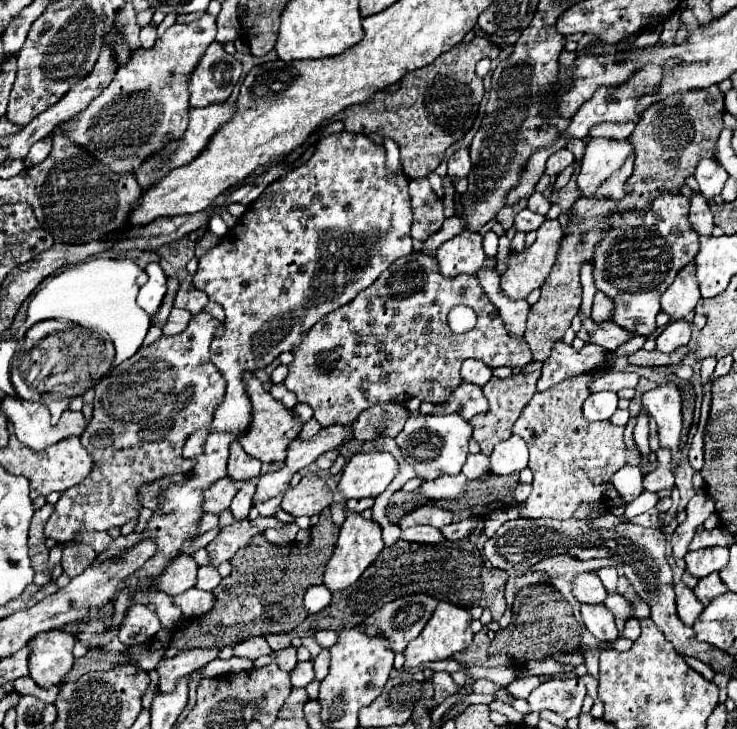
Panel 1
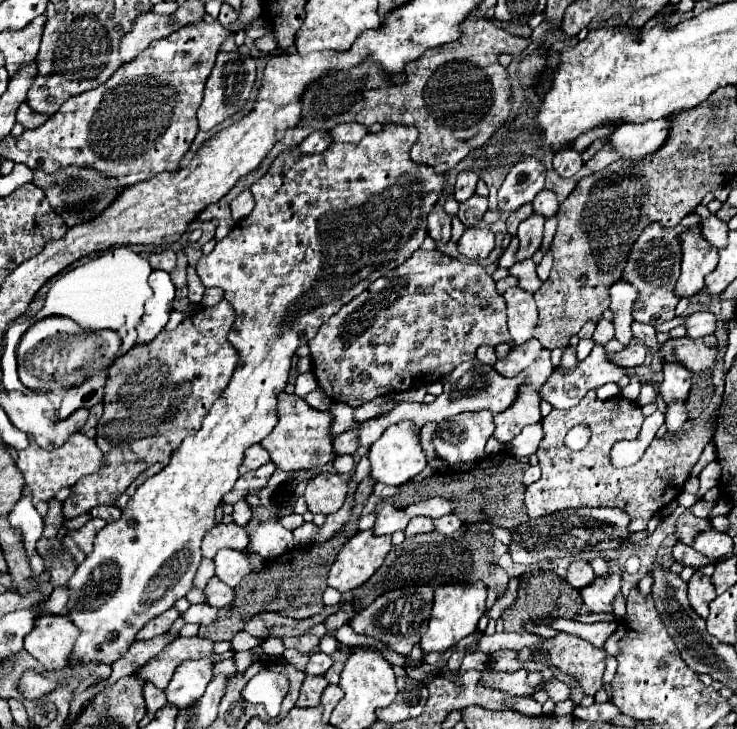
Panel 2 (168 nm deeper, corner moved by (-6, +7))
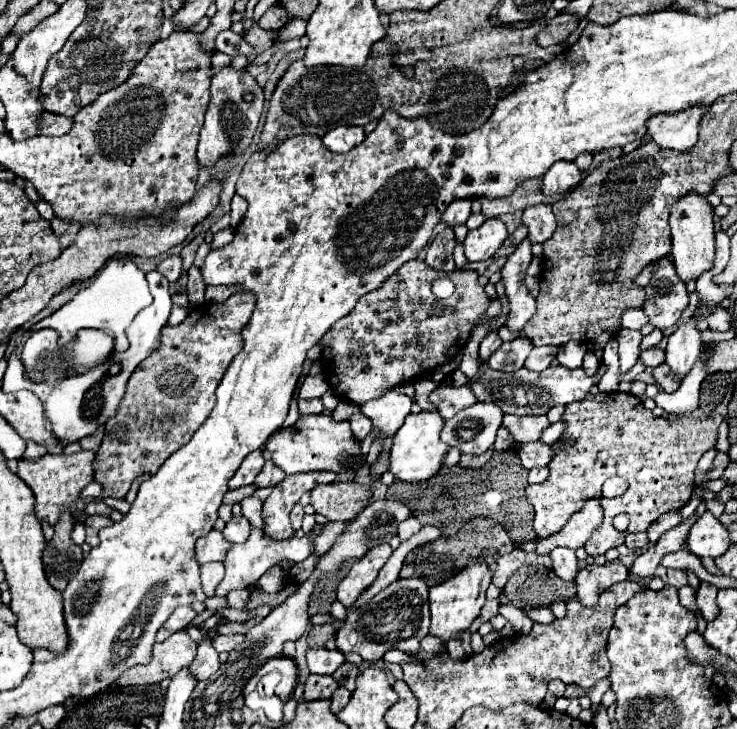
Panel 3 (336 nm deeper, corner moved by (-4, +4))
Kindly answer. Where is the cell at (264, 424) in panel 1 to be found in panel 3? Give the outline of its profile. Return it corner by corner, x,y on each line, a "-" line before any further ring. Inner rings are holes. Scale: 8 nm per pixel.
308,415
300,417
294,427
280,429
268,445
266,451
272,455
276,467
284,473
308,473
308,471
336,471
336,473
358,473
366,457
362,453
360,441
354,437
348,421
334,421
330,415

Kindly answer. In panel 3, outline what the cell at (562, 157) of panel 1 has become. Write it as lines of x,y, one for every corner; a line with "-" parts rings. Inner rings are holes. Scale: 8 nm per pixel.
568,161
554,163
542,179
542,193
548,197
568,193
582,181
582,177
584,175
580,173
580,169
574,163
568,163

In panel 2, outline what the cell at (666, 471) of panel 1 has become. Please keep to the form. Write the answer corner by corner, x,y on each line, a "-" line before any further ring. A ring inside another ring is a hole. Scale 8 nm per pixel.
670,404
668,410
666,410
668,434
676,436
682,430
684,422
686,422
686,408
684,408
684,404

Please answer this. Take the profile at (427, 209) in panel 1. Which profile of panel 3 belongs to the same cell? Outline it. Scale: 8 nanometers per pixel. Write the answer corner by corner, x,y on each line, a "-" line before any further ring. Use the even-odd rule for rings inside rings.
446,227
440,235
436,235
436,239
432,241
432,245
428,247
428,253
426,253
426,263
436,269
436,271
446,271
446,273
452,273
456,267
454,267
454,231
450,227

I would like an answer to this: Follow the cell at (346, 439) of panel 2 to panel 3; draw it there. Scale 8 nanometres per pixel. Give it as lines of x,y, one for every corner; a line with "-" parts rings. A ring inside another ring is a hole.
364,413
352,415
350,417
350,425
352,425
352,431
354,431
356,439
364,439
372,431
372,421

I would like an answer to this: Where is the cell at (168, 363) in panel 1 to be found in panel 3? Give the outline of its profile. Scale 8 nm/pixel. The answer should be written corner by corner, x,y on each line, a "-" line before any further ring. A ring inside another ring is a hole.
250,291
236,293
228,297
228,301
224,303
200,305
198,309
192,309
190,315
180,325
176,327
166,325
162,329
160,347
148,359
144,359
132,373
126,395
120,403
120,411
116,417
112,417
106,423
104,431
106,435
94,459
94,479
106,487
106,499
108,497
124,499
136,477
144,473
154,475
162,467
162,463
180,447
184,447
190,441
190,437
196,433
196,429
206,421
216,403
214,391
218,383
222,381
230,361
242,351
244,341
240,331
248,323
254,305
256,297

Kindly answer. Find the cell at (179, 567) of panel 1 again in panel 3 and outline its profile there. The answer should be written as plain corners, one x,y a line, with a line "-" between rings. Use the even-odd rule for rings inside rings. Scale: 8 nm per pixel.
206,563
200,567
200,573
202,573
202,587
204,587
204,593
208,597
214,595
214,589
216,585
222,581
224,577
224,563

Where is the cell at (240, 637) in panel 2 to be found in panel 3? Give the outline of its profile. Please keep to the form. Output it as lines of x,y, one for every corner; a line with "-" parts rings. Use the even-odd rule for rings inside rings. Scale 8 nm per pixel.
218,635
218,637
214,637
214,647
216,647
218,653
222,653
222,651
232,651
232,649
236,649
242,641
244,641
244,635
228,635
228,637

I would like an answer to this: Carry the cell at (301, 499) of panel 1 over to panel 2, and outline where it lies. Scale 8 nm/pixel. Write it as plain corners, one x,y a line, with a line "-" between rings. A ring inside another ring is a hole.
320,472
310,478
304,490
304,500
312,514
334,514
342,508
348,494
348,482
340,474

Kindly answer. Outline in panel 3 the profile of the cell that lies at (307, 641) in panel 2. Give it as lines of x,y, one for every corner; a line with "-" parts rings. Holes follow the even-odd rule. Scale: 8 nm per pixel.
316,625
316,627
312,627
312,631
308,635
308,645
310,647
320,647
330,637
334,637
334,633
336,633
336,629
332,625

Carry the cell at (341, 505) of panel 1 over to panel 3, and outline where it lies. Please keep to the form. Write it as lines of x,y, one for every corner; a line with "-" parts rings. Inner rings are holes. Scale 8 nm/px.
388,391
380,399
362,403
360,411
372,419
374,437
378,437
382,433
386,437
392,437
402,427
406,415
410,413
410,407
412,407
412,401
406,395

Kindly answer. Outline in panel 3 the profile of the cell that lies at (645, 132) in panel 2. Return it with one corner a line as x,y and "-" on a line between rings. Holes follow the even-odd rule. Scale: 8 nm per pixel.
694,105
678,113
660,113
648,121
648,135
662,149
688,151
698,141
698,125
708,113
708,105

